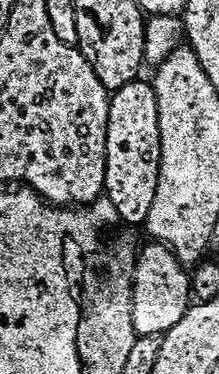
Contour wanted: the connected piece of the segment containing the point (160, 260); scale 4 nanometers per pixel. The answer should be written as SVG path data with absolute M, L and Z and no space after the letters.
M148 243L136 254L136 266L132 272L132 326L137 335L163 335L181 312L190 305L190 273L172 256L172 250L159 243Z

